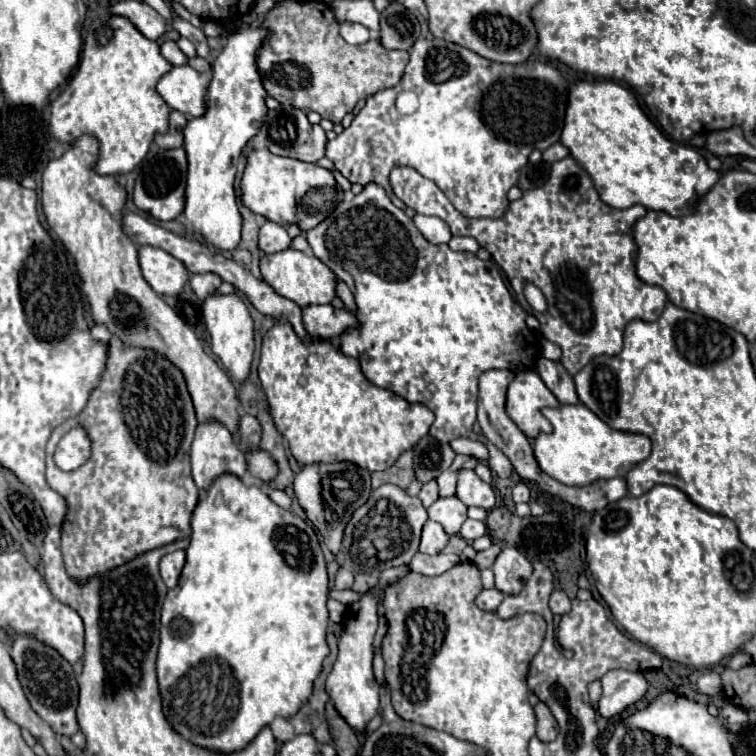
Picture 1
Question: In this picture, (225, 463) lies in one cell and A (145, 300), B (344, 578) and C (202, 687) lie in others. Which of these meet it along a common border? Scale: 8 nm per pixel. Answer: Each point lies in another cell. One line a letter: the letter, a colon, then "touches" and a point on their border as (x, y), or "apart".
A: touches (222, 425)
B: apart
C: touches (219, 475)

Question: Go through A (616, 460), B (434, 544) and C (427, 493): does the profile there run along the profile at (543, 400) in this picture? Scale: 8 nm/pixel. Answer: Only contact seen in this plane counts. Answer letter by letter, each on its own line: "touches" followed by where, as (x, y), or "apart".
A: touches (548, 421)
B: apart
C: apart

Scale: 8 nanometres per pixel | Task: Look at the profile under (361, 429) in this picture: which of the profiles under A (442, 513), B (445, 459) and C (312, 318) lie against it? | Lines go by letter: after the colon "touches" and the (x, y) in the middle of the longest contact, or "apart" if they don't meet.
A: apart
B: touches (419, 439)
C: touches (324, 340)

